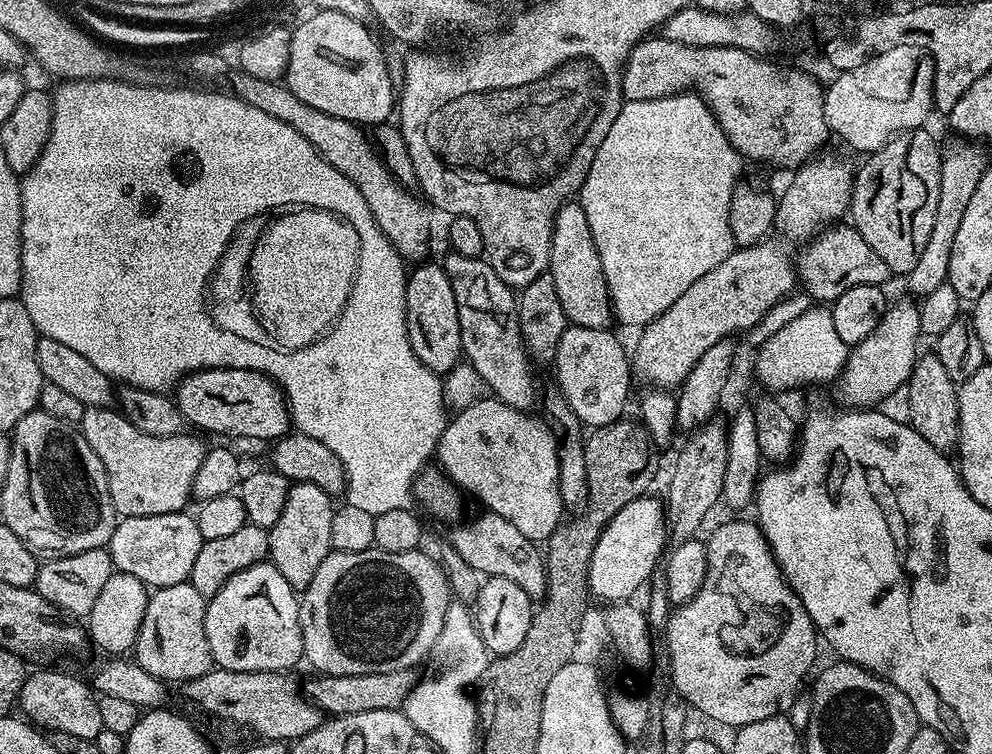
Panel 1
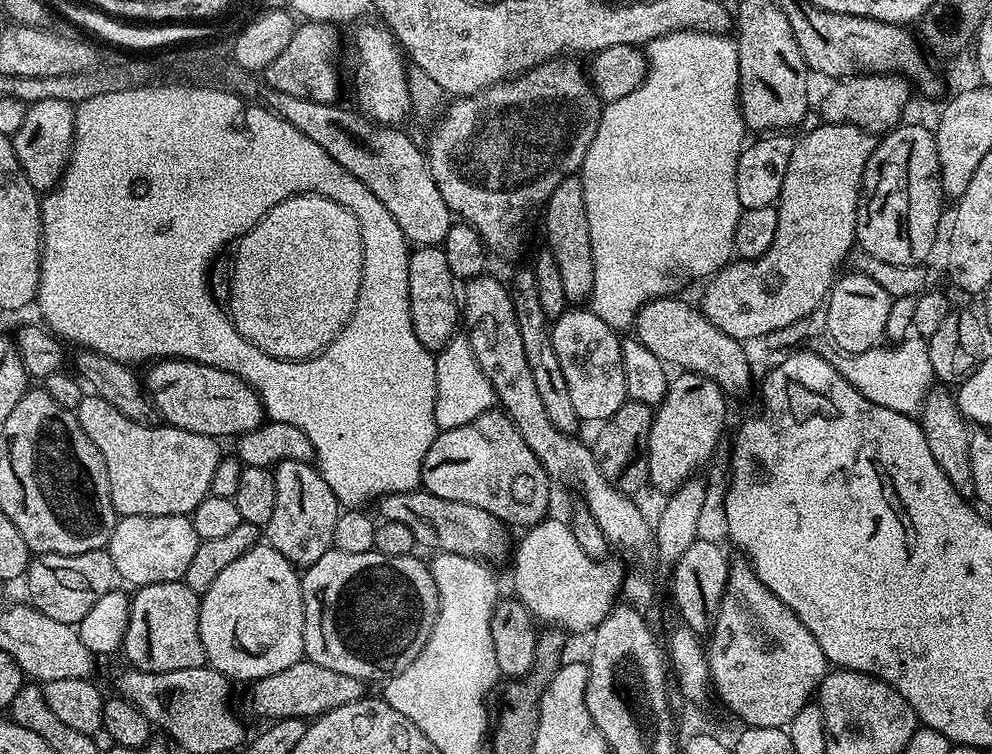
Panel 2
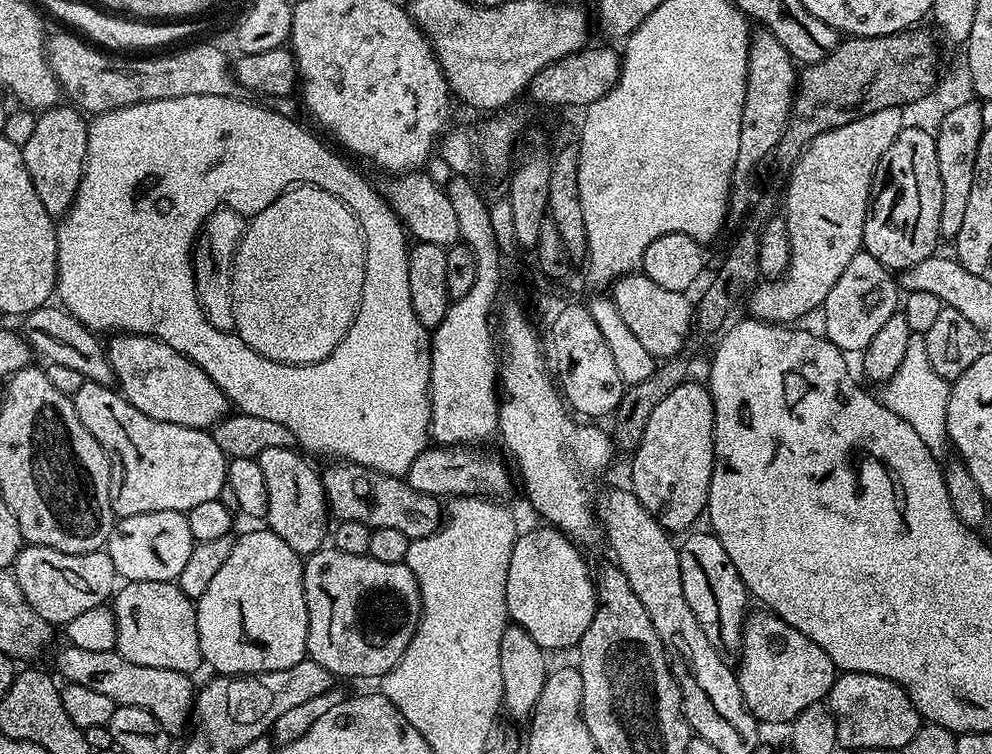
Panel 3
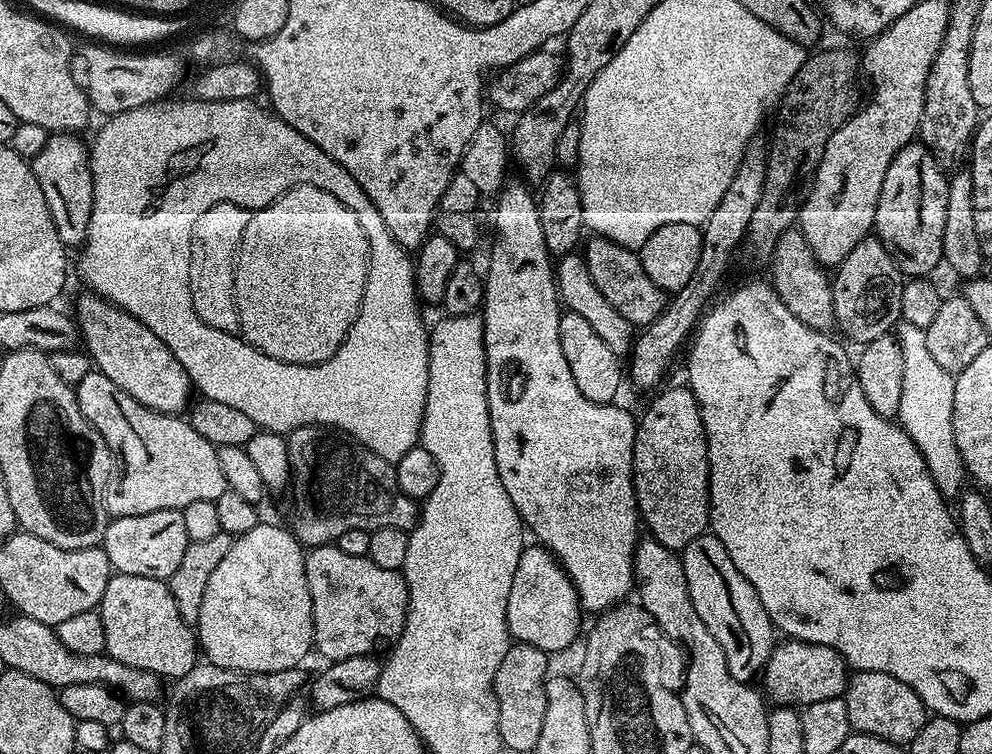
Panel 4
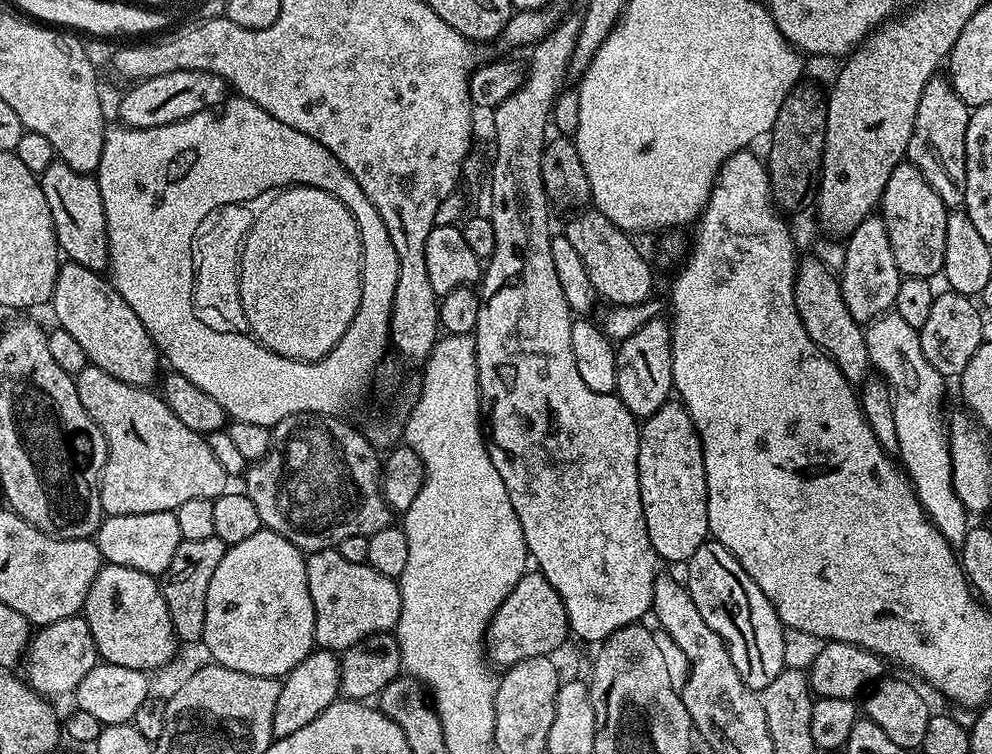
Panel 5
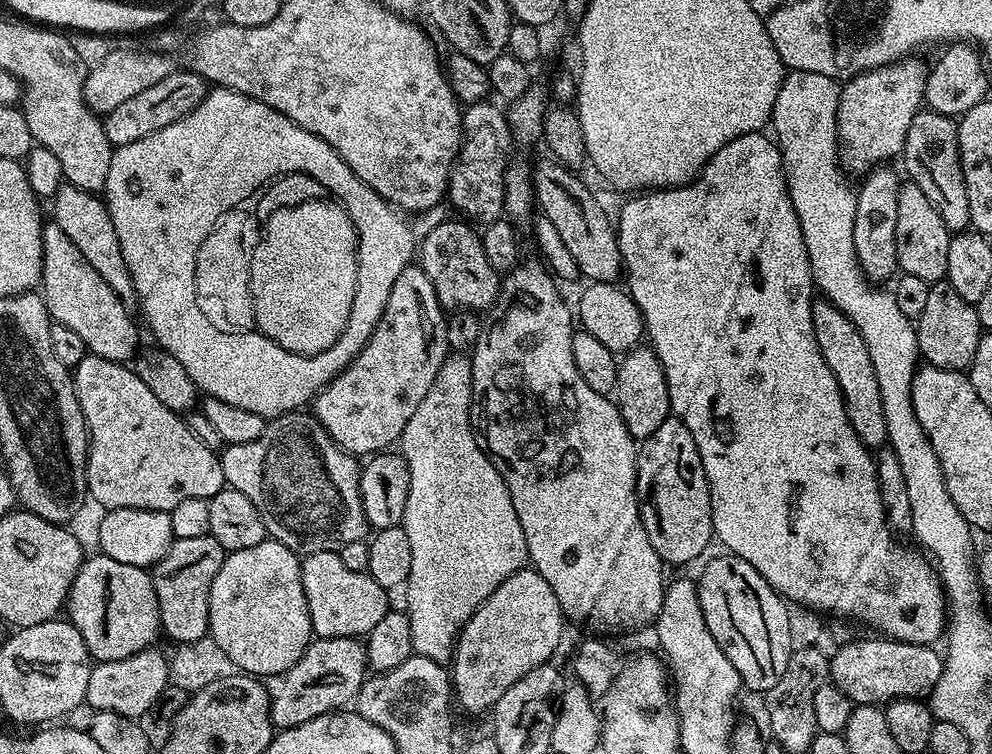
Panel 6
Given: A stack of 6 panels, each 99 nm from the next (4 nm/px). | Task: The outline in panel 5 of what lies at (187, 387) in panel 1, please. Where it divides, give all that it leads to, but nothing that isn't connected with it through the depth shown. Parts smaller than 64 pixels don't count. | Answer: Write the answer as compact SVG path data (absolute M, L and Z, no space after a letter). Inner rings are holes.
M71 262L61 263L56 285L52 291L51 308L56 315L55 323L65 328L82 345L82 350L86 350L86 358L91 367L106 370L106 374L118 378L118 382L126 382L135 388L148 388L155 380L157 383L162 357L156 350L156 344L148 337L146 326L140 321L138 314L134 314L126 298L118 294L118 290L107 275L91 272L86 266L78 266Z

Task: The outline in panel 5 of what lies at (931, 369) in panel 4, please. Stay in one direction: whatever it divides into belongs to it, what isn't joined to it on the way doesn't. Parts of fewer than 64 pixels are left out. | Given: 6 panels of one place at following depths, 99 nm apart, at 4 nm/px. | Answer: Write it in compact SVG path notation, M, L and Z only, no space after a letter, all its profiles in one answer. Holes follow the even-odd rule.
M885 314L879 320L872 321L867 325L864 337L871 367L887 380L894 397L892 405L894 426L898 433L899 463L907 472L918 502L932 525L939 530L942 538L959 546L968 533L970 514L962 506L962 498L958 498L954 490L954 470L950 462L946 420L943 415L940 417L946 377L938 374L938 370L934 370L934 366L926 362L919 331L906 323L901 316Z

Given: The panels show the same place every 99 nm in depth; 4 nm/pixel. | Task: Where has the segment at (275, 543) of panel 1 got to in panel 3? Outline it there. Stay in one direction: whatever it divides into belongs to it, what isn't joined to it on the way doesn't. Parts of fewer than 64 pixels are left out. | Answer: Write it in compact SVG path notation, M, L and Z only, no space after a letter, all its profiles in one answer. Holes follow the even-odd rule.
M274 446L270 450L262 450L258 459L266 478L267 527L278 534L278 538L282 538L290 550L294 550L301 558L307 558L325 547L330 536L330 513L328 501L324 499L321 473L315 472L303 458L295 447Z

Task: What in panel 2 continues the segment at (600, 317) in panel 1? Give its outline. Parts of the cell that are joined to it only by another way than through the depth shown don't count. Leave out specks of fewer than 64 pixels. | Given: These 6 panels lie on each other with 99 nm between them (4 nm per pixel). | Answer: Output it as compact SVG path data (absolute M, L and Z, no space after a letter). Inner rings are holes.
M579 175L567 176L554 186L554 194L542 205L544 212L544 236L548 239L547 251L554 254L554 262L558 262L558 271L562 274L562 290L566 290L569 302L587 301L594 284L594 262L590 254L590 222L586 222L586 198L582 194L582 182Z

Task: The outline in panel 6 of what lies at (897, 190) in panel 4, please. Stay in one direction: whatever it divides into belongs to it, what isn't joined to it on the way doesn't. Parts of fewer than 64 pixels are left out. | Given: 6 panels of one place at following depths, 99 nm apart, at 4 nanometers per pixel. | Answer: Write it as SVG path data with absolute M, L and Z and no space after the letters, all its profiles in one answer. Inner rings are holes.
M908 182L898 194L898 230L896 231L896 263L903 274L914 274L929 286L943 281L948 274L948 255L953 233L948 231L942 214L934 210L930 198L918 190L918 186Z

